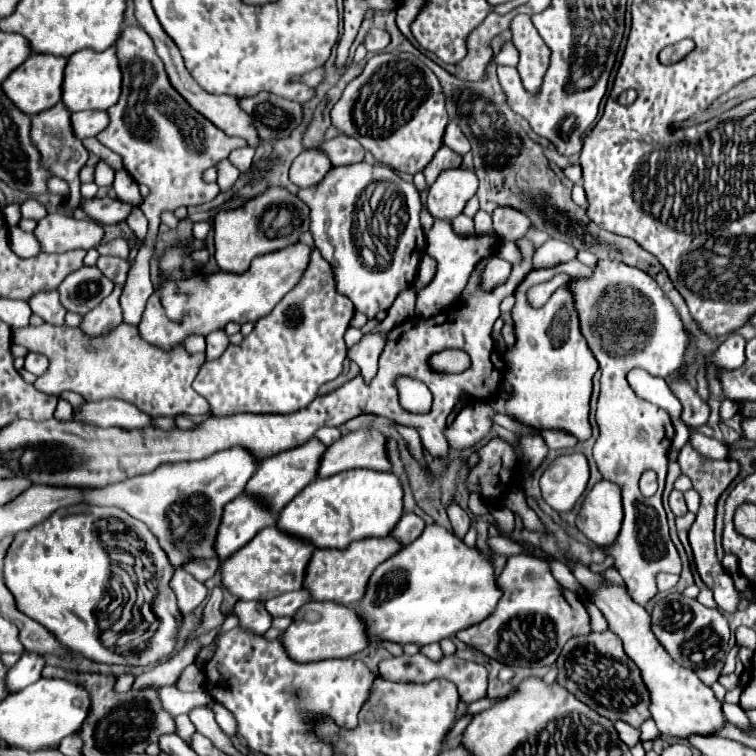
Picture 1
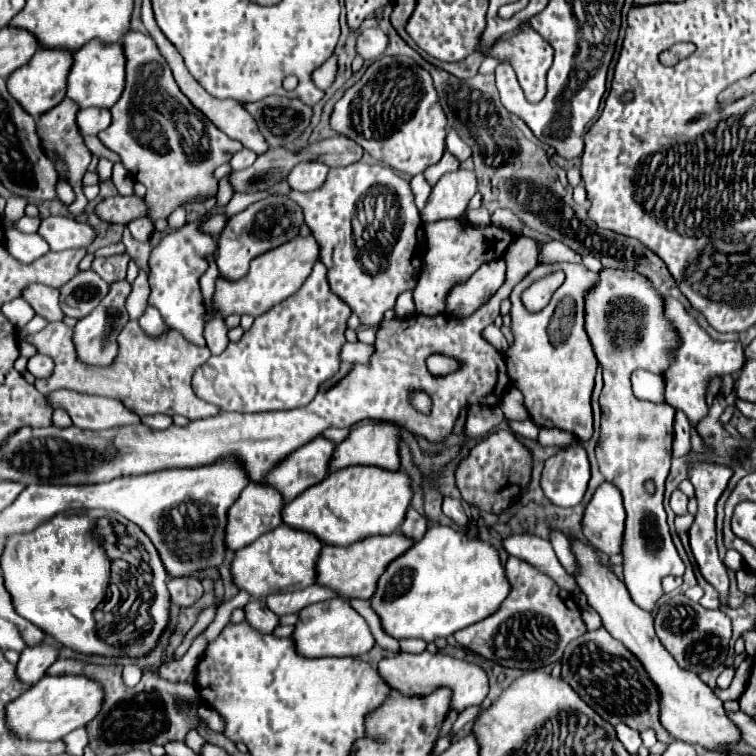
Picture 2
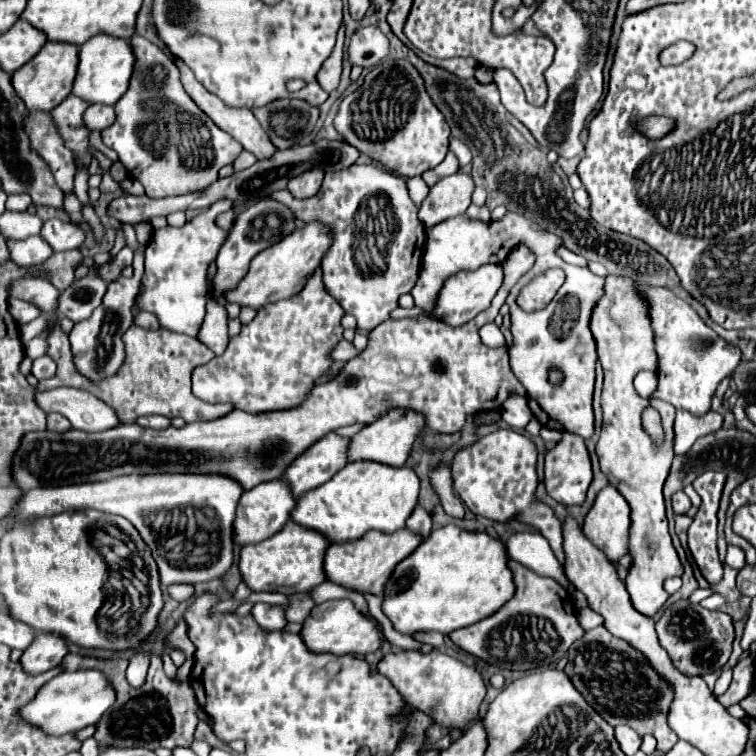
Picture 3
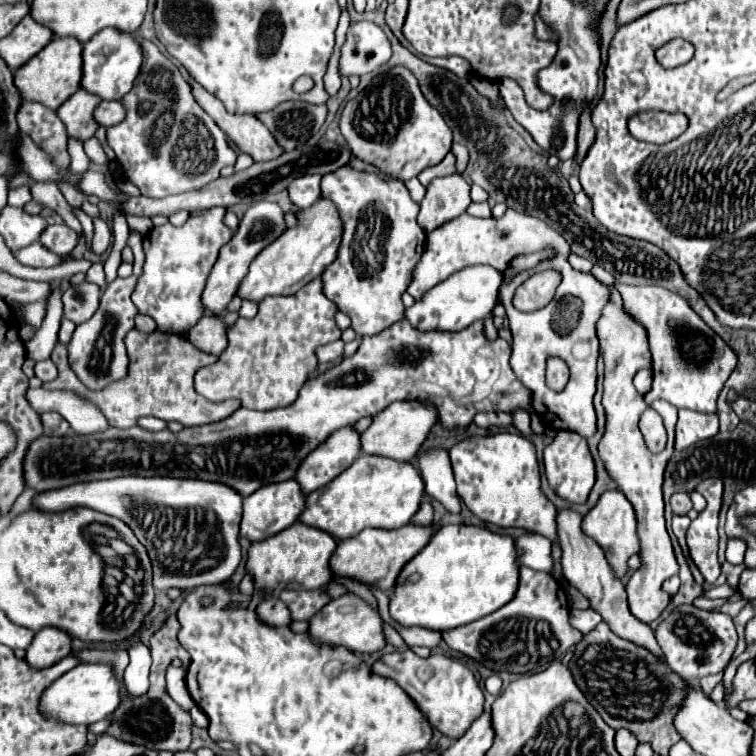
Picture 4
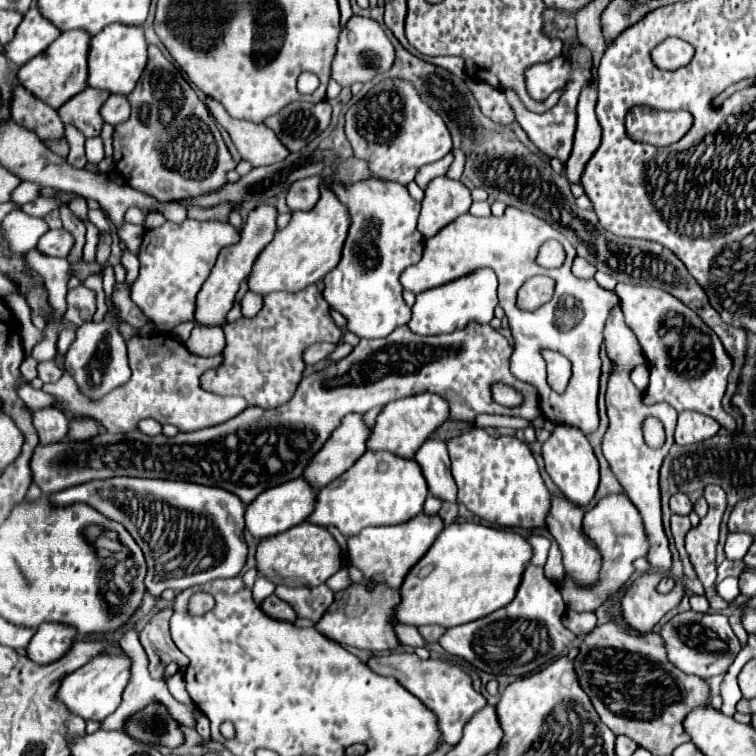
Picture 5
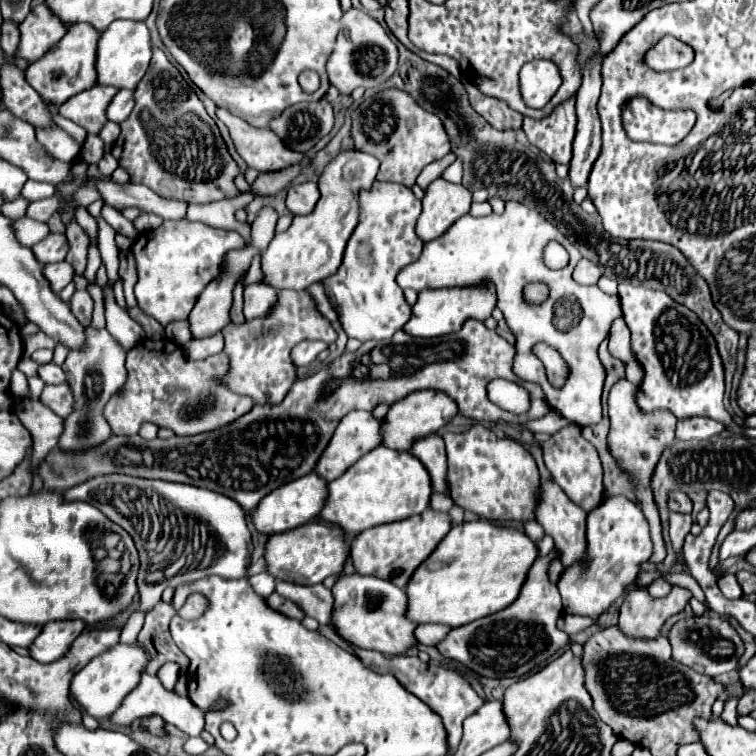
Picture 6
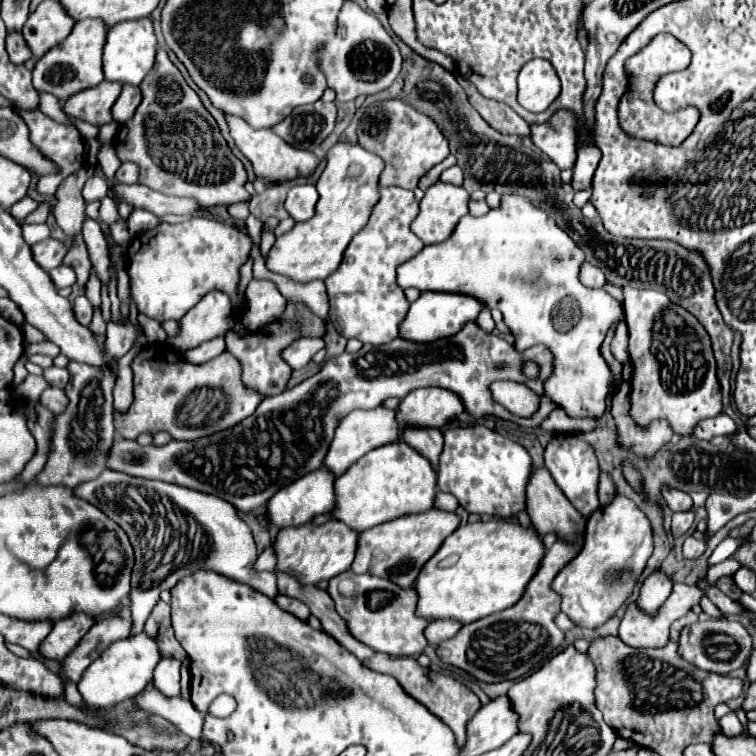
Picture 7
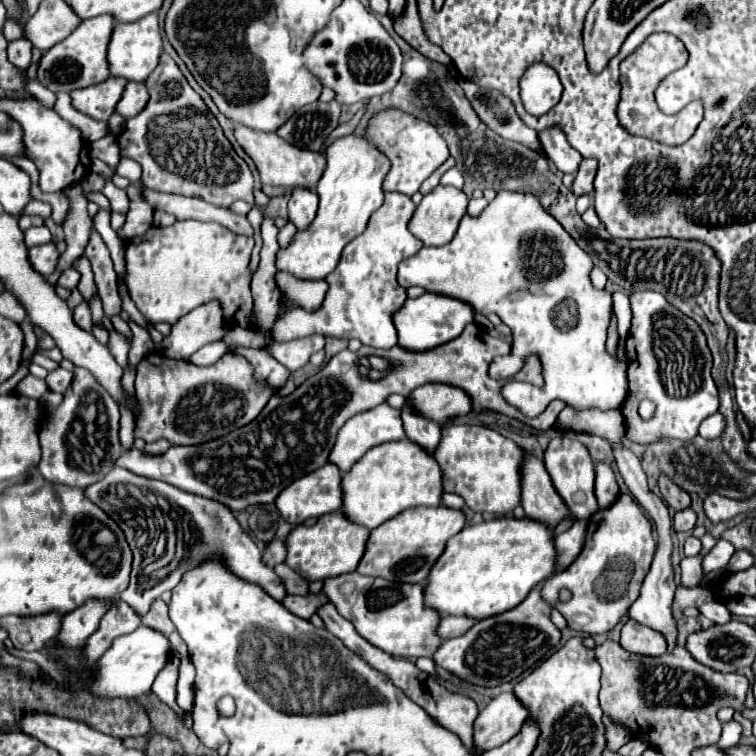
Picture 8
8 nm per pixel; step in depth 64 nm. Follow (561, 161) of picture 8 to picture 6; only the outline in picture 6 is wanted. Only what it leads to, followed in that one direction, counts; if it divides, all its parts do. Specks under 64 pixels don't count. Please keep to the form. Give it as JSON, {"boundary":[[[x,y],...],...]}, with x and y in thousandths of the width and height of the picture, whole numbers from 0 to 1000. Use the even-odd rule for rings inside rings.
{"boundary":[[[759,130],[735,140],[730,151],[717,159],[693,156],[693,175],[698,185],[735,217],[754,217],[757,185],[762,177]]]}

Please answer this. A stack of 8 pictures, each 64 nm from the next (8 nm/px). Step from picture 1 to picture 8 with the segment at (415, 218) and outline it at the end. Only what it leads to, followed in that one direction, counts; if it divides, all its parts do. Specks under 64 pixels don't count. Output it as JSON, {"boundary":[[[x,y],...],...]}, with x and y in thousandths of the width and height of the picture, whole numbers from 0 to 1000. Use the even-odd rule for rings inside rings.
{"boundary":[[[513,254],[508,270],[492,283],[487,302],[455,328],[444,357],[431,365],[437,384],[429,399],[421,405],[421,413],[407,413],[405,407],[392,402],[392,397],[386,397],[381,386],[370,384],[386,399],[388,406],[365,425],[358,435],[360,447],[366,452],[381,452],[423,443],[458,450],[471,447],[479,455],[495,460],[524,458],[524,434],[519,429],[519,418],[537,399],[537,384],[524,373],[524,357],[532,344],[548,339],[561,325],[540,304],[540,294],[548,278],[550,272],[540,259]]]}

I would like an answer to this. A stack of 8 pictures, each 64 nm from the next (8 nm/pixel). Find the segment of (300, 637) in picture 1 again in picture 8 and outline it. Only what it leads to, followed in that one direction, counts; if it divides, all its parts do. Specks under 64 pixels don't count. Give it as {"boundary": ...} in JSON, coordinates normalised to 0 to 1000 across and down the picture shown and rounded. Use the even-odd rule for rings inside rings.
{"boundary":[[[474,757],[429,767],[431,788],[439,791],[447,810],[471,828],[471,836],[524,870],[571,870],[585,852],[585,844],[577,839],[585,815],[561,799],[561,780],[563,772],[524,770]]]}

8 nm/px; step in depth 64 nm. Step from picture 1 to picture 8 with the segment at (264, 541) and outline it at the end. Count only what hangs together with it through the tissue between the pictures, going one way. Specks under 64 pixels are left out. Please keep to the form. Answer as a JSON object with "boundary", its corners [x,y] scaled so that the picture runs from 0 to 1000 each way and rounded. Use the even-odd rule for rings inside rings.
{"boundary":[[[444,675],[439,680],[421,685],[421,690],[415,696],[397,693],[397,696],[392,696],[392,701],[384,704],[378,746],[386,754],[397,757],[407,770],[460,759],[474,751],[474,743],[481,735],[487,712],[489,712],[489,698],[463,690],[452,675]]]}

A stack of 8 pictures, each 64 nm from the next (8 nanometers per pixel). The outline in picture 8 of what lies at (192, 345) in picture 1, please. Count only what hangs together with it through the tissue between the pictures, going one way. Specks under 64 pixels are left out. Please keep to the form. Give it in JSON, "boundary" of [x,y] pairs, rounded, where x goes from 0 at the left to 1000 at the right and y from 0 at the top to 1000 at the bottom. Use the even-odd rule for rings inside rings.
{"boundary":[[[230,294],[222,302],[201,299],[190,312],[167,323],[164,376],[180,407],[204,429],[230,429],[257,407],[288,397],[304,434],[339,431],[336,397],[331,386],[331,339],[336,315],[312,312],[286,294]]]}

